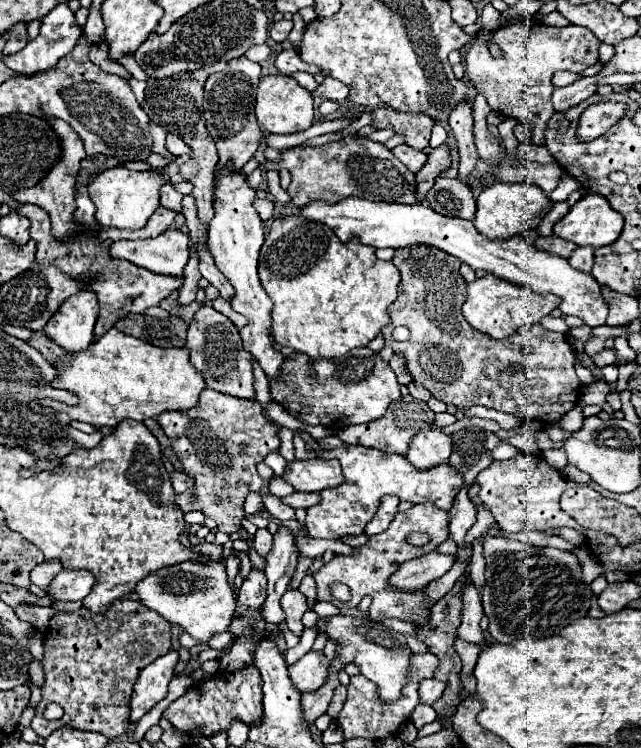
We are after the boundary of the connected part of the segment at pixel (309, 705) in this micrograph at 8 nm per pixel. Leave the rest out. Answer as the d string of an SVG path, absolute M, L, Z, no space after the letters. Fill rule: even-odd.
M336 658L336 660L334 660L334 670L328 674L328 682L326 682L320 690L302 696L300 704L302 704L304 722L308 724L308 728L312 728L314 722L316 722L316 718L326 712L326 708L328 708L328 704L330 704L330 700L332 700L334 688L340 684L340 682L338 682L338 672L340 672L342 668L344 668L344 664Z

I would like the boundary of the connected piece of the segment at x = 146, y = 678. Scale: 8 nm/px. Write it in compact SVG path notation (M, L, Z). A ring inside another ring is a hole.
M170 650L166 656L160 656L140 672L130 700L132 724L136 724L152 706L156 706L160 700L166 698L168 684L174 678L174 666L178 660L180 660L178 654Z

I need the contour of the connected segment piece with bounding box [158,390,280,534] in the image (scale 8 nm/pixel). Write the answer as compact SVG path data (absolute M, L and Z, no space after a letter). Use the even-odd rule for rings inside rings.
M204 390L200 394L200 404L196 408L184 412L164 412L158 416L158 422L170 438L172 448L184 466L184 472L194 480L192 496L196 496L196 502L190 502L188 496L178 496L176 504L180 510L202 512L206 518L212 518L218 524L220 532L240 532L244 518L242 506L248 492L258 492L260 496L268 494L268 480L262 480L258 476L256 466L264 462L270 452L278 452L280 426L268 418L264 424L262 406L258 400L232 398L228 394L210 390ZM222 456L232 456L232 460L224 460ZM218 470L226 478L218 478Z

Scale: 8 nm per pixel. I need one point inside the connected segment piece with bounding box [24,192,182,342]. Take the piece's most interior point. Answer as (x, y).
(121, 287)

